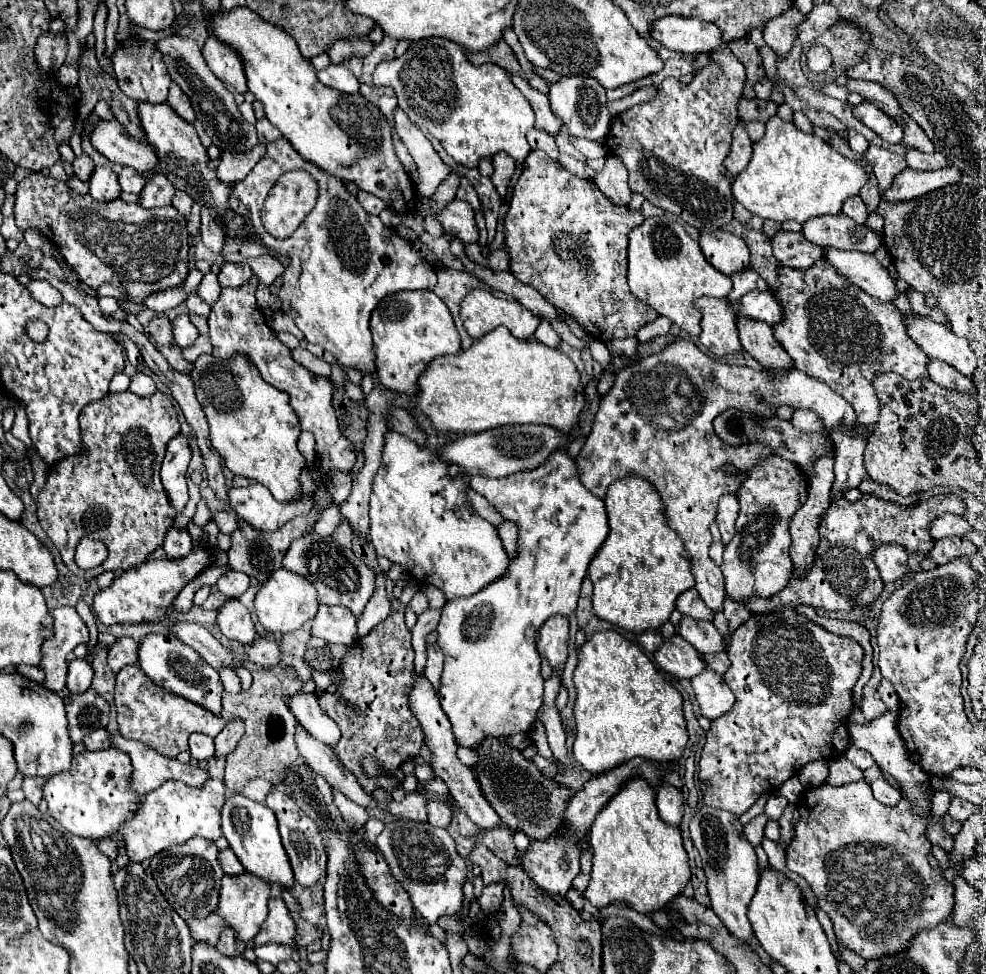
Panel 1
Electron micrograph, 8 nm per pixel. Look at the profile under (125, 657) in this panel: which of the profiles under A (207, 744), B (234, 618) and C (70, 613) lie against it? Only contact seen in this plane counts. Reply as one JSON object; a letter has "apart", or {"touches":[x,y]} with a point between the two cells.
{"A":"apart","B":"apart","C":"apart"}

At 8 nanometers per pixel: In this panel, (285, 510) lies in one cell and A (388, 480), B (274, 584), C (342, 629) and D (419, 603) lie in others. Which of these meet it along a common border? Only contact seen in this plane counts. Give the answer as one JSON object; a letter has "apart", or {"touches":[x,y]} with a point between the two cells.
{"A":"apart","B":"apart","C":"apart","D":"apart"}

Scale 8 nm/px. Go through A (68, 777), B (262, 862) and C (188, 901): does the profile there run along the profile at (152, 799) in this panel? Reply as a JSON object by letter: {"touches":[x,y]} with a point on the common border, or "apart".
{"A":{"touches":[130,814]},"B":{"touches":[220,815]},"C":{"touches":[182,844]}}

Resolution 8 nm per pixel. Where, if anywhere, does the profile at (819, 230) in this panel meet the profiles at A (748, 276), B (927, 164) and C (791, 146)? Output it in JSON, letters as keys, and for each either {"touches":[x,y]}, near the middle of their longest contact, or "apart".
{"A":"apart","B":"apart","C":{"touches":[821,215]}}

